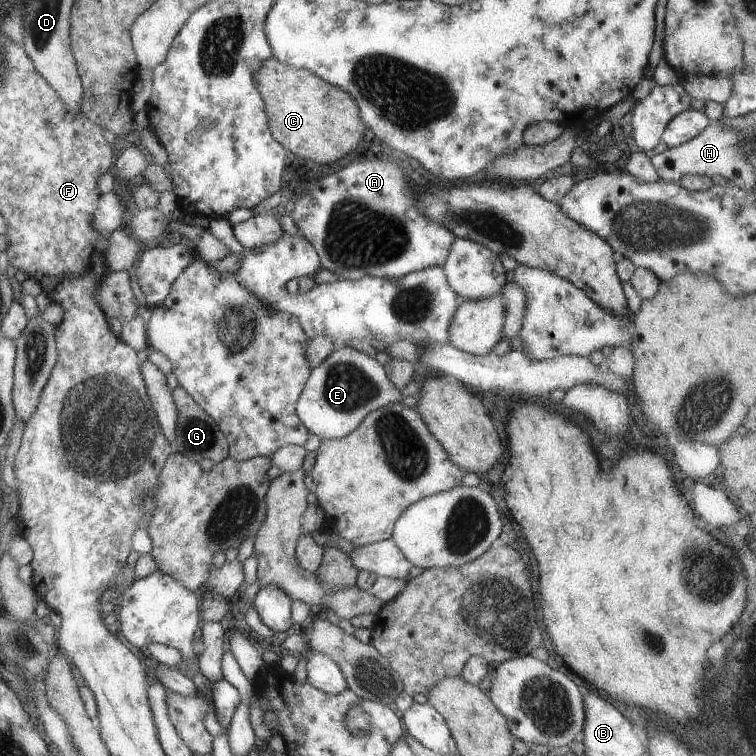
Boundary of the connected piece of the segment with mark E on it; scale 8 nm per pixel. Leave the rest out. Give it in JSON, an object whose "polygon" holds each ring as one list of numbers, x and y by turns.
{"polygon":[[348,345,334,348,317,366,310,369,295,403,301,424,321,439,336,439,349,434,375,409,401,400,402,394,390,383,381,364]]}

